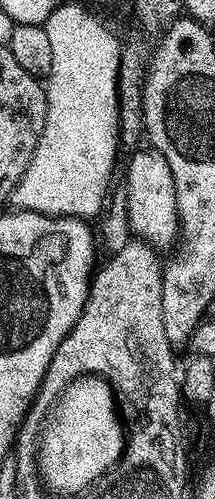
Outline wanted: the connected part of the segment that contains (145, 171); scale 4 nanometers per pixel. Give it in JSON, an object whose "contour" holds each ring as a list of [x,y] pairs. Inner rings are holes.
{"contour":[[[137,148],[132,151],[129,171],[125,174],[125,202],[129,208],[129,229],[138,239],[144,240],[154,248],[169,246],[178,241],[181,217],[177,211],[175,188],[171,176],[171,164],[152,148]]]}

